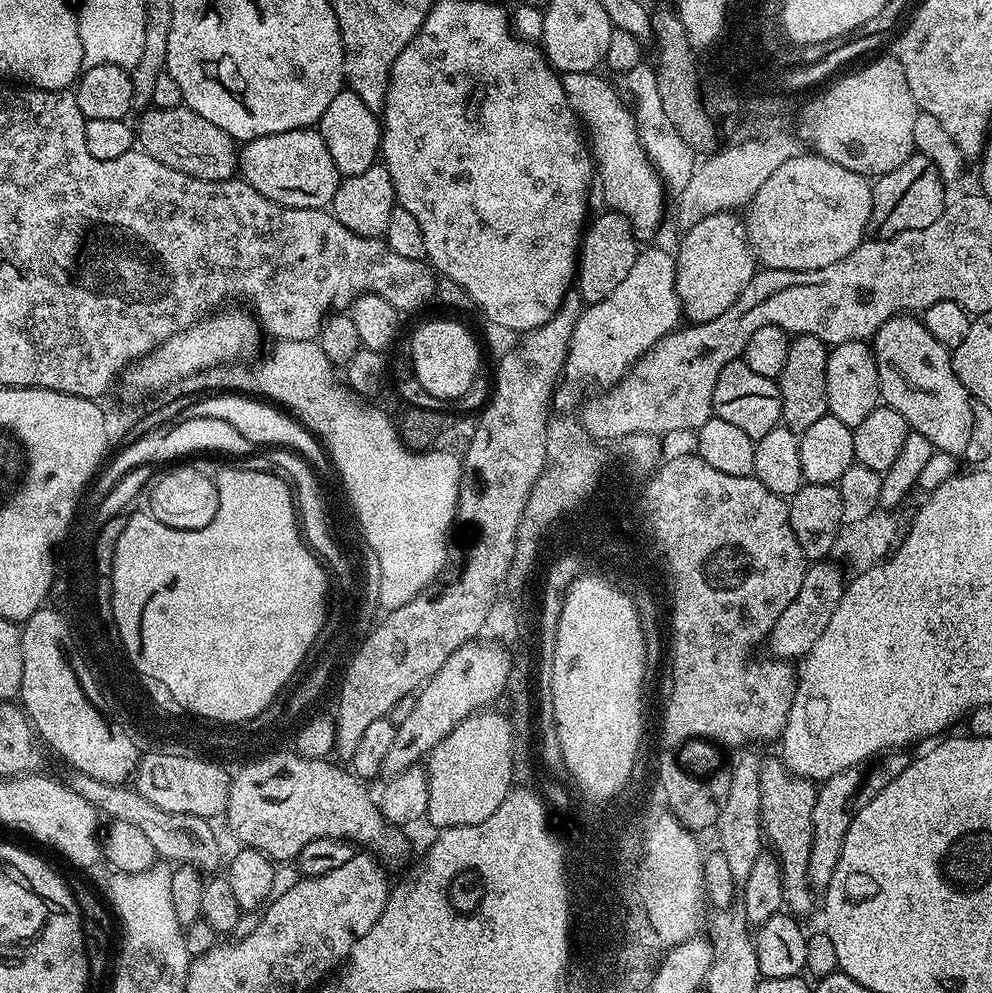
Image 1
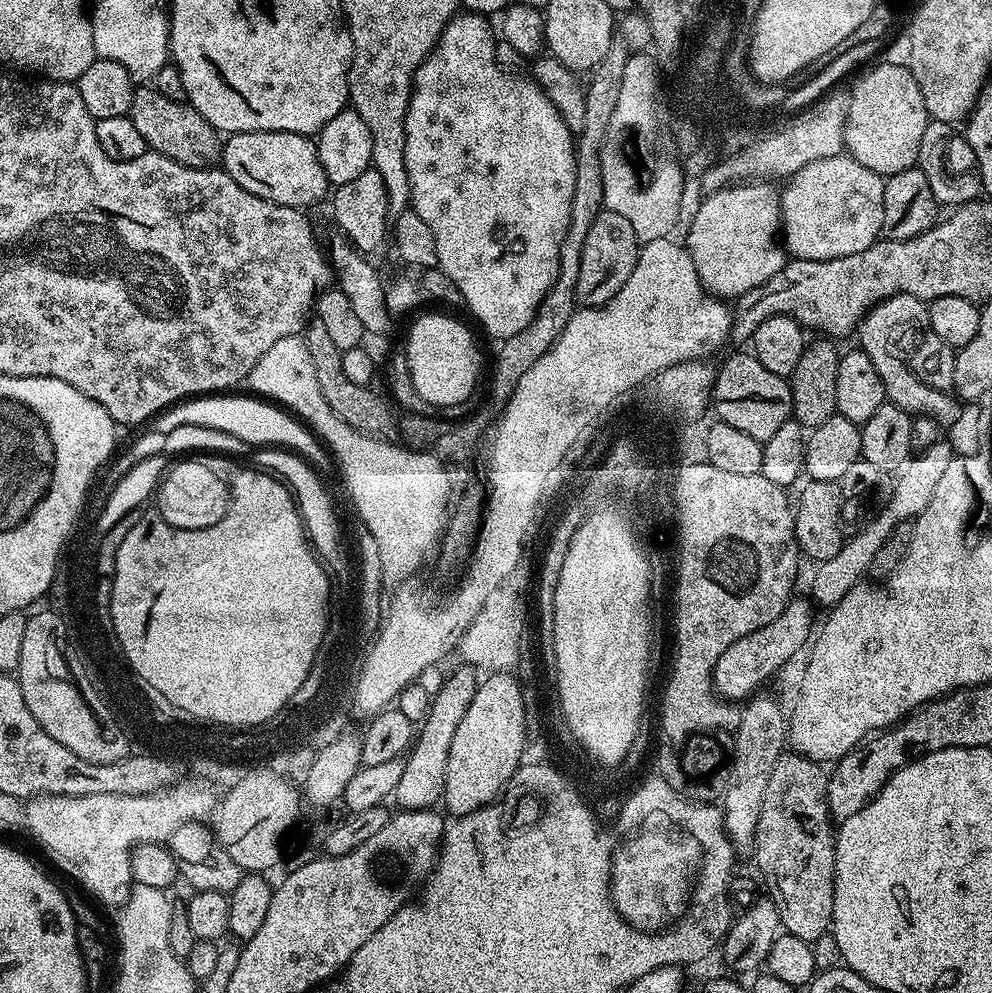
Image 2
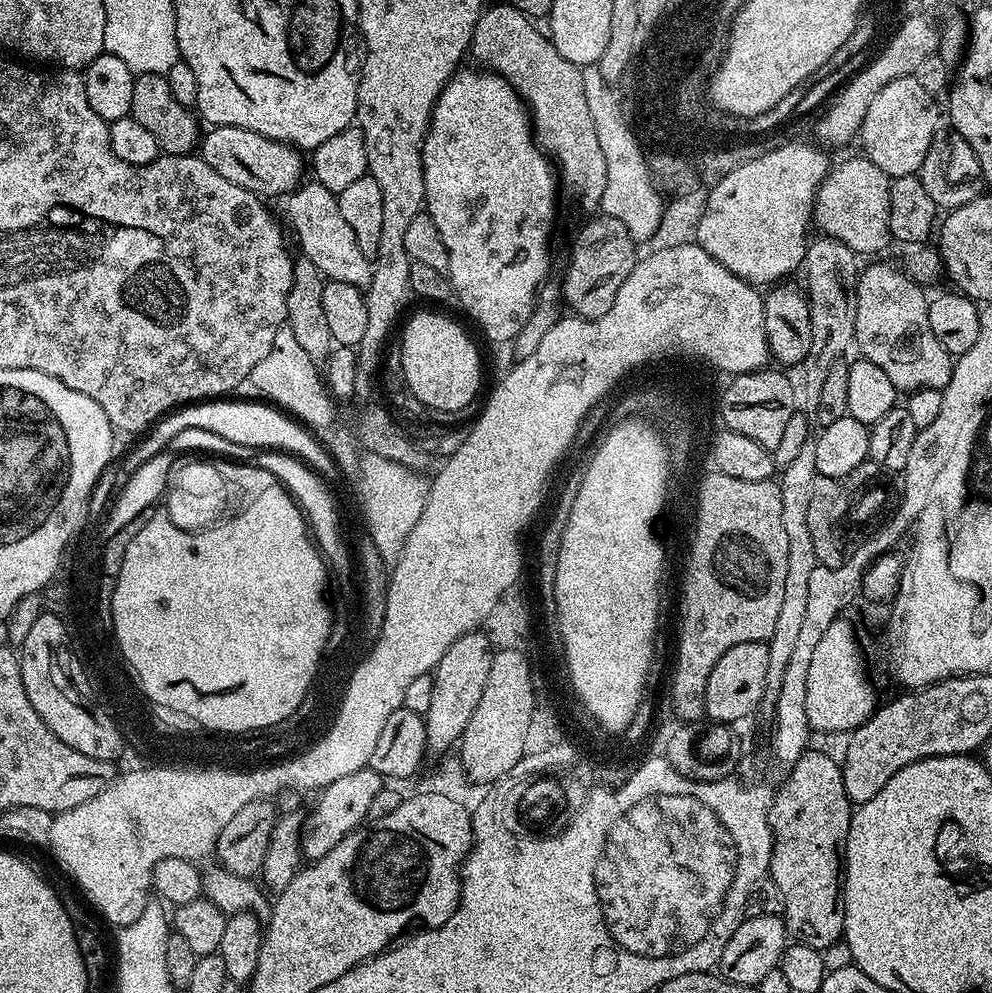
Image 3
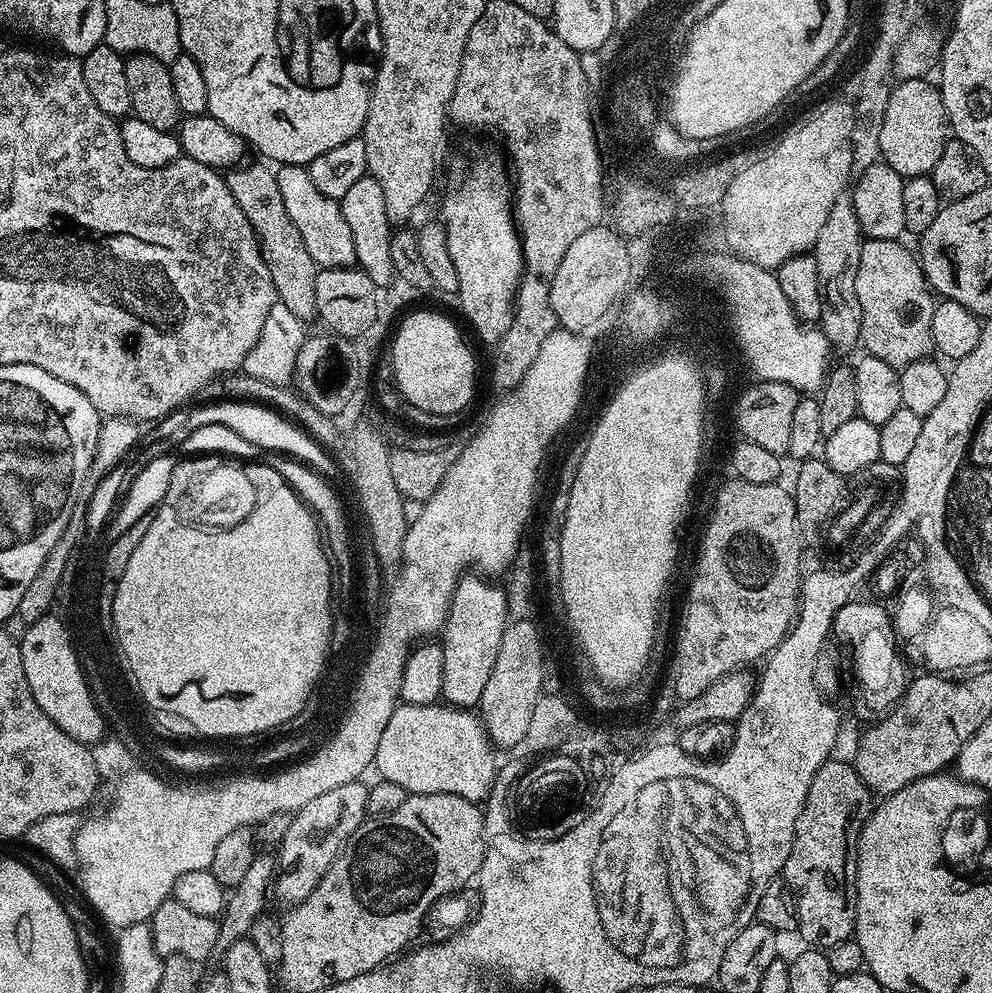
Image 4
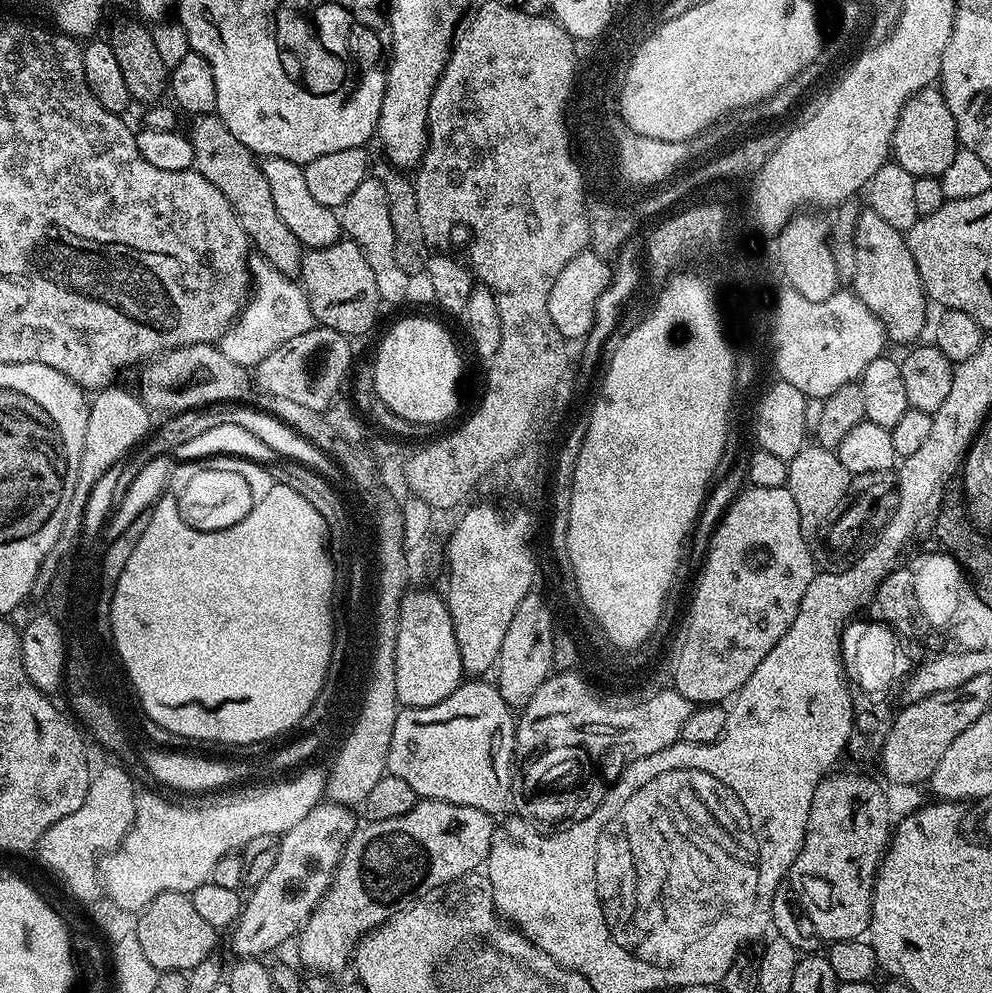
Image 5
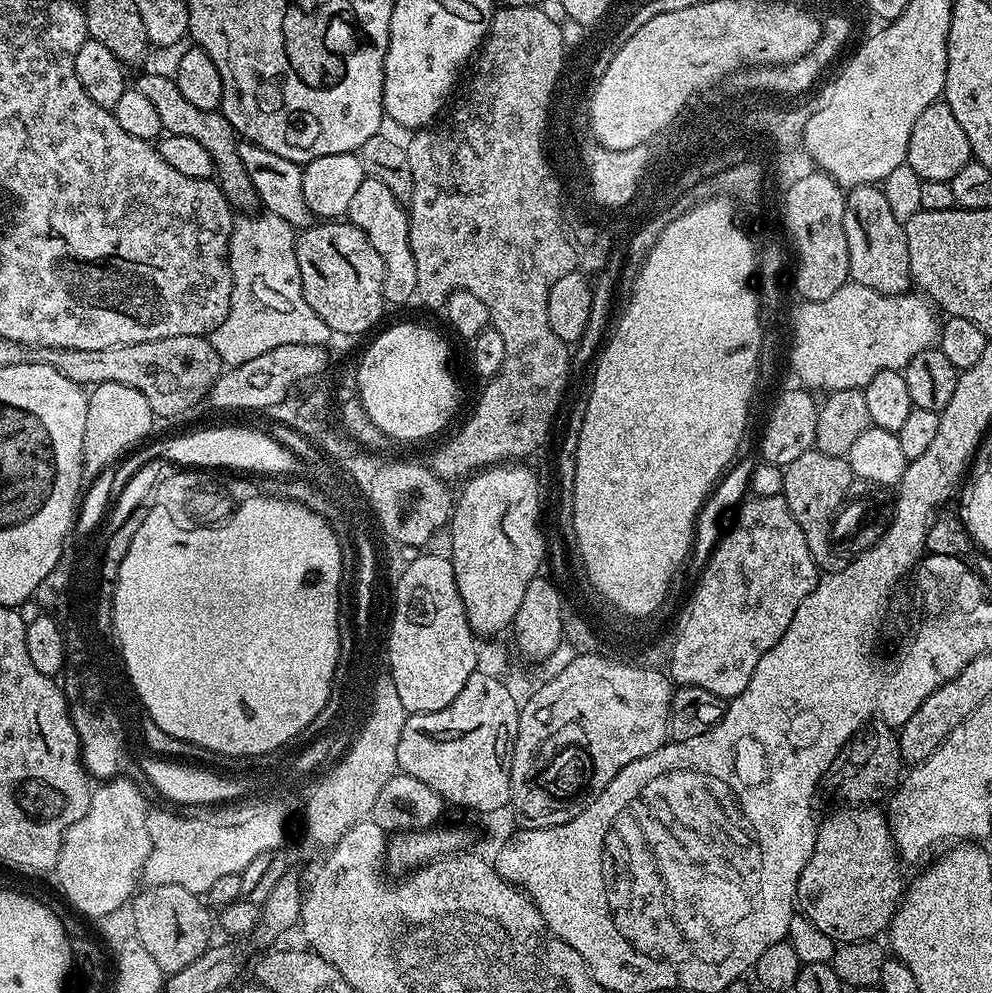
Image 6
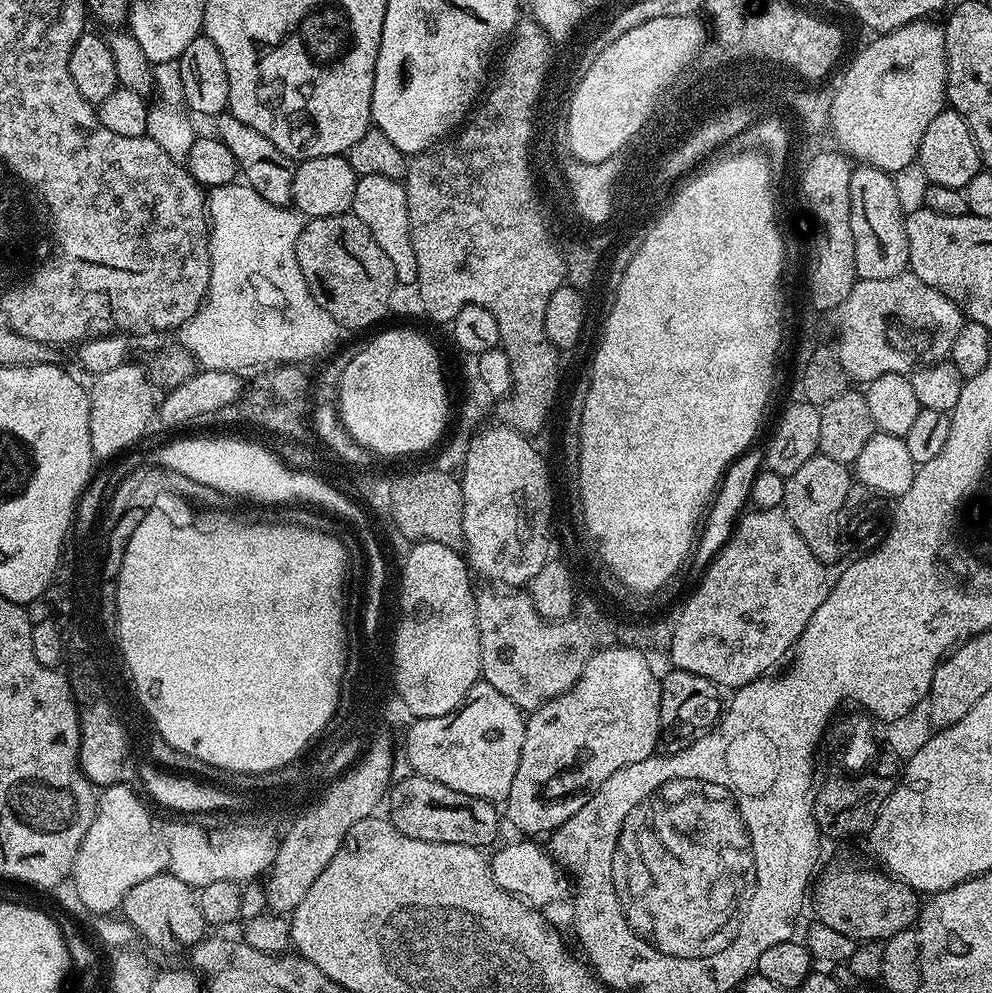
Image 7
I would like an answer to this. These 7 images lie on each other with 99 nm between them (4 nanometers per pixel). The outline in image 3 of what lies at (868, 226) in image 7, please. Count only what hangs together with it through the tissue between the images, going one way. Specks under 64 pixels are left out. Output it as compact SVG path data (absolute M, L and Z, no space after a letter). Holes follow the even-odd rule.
M872 264L859 273L859 280L856 283L857 300L857 326L855 336L855 347L860 347L859 355L863 359L874 362L886 370L886 375L890 382L901 393L911 394L917 392L919 388L939 388L944 389L952 377L952 365L954 358L934 338L934 330L930 330L930 318L928 317L929 297L924 296L924 292L919 283L907 271L895 268L892 264Z

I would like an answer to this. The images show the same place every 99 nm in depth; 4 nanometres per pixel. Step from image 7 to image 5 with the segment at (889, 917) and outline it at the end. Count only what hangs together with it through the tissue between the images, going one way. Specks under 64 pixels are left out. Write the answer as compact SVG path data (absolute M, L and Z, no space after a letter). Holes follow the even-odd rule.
M836 770L818 782L818 790L814 790L802 850L792 863L787 879L798 894L804 913L810 922L814 922L814 930L821 941L861 939L867 933L868 923L872 921L872 888L876 885L876 871L880 868L894 831L892 808L888 805L888 796L883 788L885 785L877 780L859 776L856 772Z

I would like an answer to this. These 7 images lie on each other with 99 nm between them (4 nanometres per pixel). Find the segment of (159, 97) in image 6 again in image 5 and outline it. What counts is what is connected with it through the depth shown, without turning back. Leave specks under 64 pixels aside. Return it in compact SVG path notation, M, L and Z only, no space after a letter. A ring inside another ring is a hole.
M192 116L190 122L192 125L186 128L186 135L194 150L194 171L202 174L206 182L214 182L214 186L222 190L222 195L226 202L230 202L255 251L267 258L282 275L295 277L300 271L300 263L304 261L305 249L298 242L298 238L290 234L286 222L282 222L278 215L278 206L274 206L274 197L270 194L270 185L266 182L261 161L253 156L250 149L242 146L242 142L238 142L238 138L230 134L230 130L226 130L219 116Z

